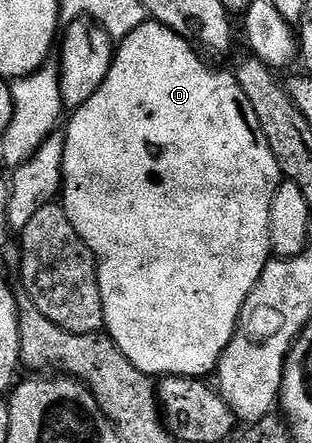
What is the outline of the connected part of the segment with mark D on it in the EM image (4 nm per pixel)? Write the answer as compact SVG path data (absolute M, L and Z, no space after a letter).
M151 19L130 31L130 35L126 35L115 46L115 58L105 81L90 99L67 118L62 204L70 223L74 223L74 231L78 231L86 247L90 247L96 257L104 308L104 329L112 342L124 352L124 357L130 359L134 367L149 375L160 373L169 377L204 379L207 373L217 372L220 357L236 334L242 307L273 256L270 207L282 174L270 143L266 143L266 135L262 135L262 123L258 123L258 115L254 115L254 107L250 107L250 99L236 81L235 72L211 69L192 49L195 49L193 42Z

